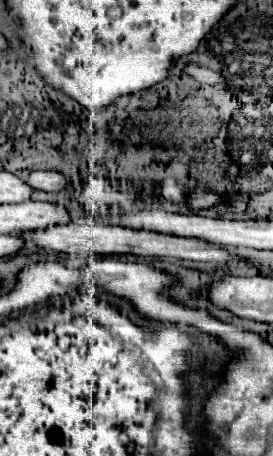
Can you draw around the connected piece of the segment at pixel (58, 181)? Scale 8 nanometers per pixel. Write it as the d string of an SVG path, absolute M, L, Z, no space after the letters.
M30 172L24 182L32 186L32 190L44 190L44 192L56 192L64 188L64 176L58 172Z

